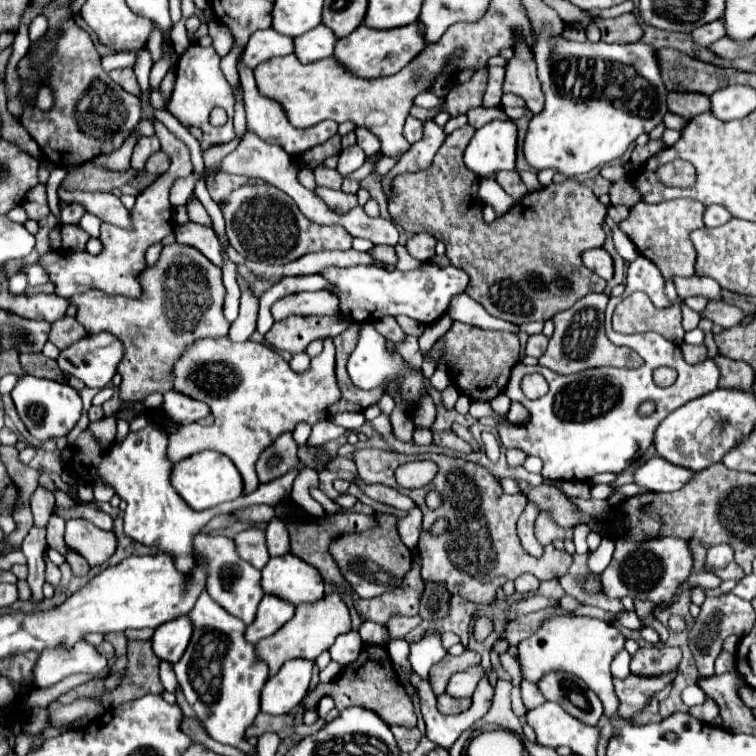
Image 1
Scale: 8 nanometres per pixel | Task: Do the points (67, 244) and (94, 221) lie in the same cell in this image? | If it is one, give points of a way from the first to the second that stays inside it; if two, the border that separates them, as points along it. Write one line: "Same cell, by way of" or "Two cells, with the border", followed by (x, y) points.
Two cells, with the border (79, 223), (79, 225), (91, 237)

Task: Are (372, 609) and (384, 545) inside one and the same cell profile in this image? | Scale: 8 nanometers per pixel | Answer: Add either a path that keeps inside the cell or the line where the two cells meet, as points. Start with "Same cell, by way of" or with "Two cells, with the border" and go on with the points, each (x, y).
Two cells, with the border (351, 591), (355, 592), (355, 597), (370, 599), (397, 590), (399, 584), (402, 583), (405, 575), (410, 571), (414, 554)

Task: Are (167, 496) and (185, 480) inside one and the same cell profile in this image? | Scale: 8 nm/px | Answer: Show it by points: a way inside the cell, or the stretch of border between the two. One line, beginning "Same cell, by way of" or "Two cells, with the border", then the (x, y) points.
Two cells, with the border (173, 463), (171, 483), (173, 483), (178, 491), (179, 497), (182, 497), (186, 504), (194, 510), (208, 511), (220, 504), (234, 501), (243, 495)

